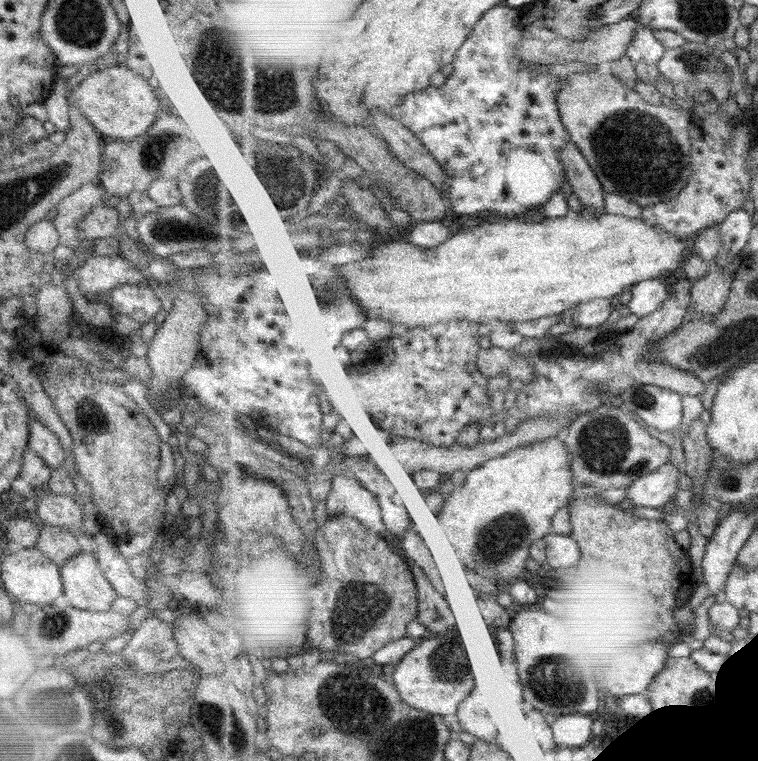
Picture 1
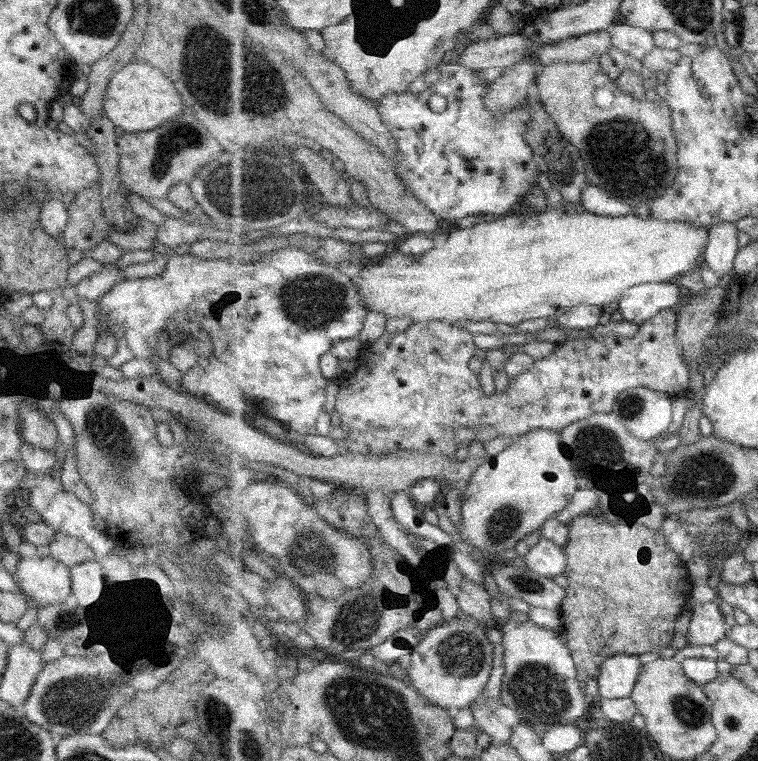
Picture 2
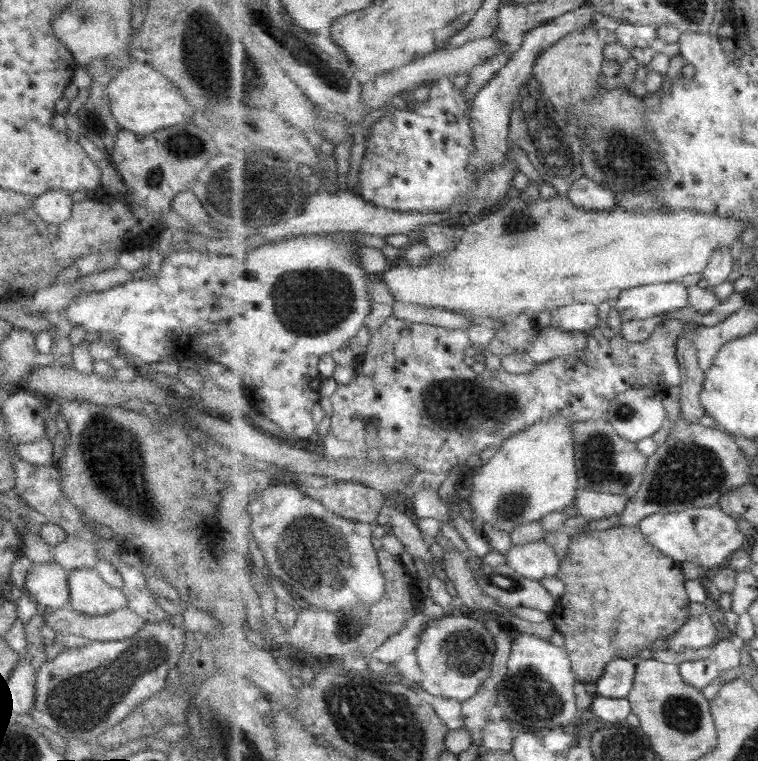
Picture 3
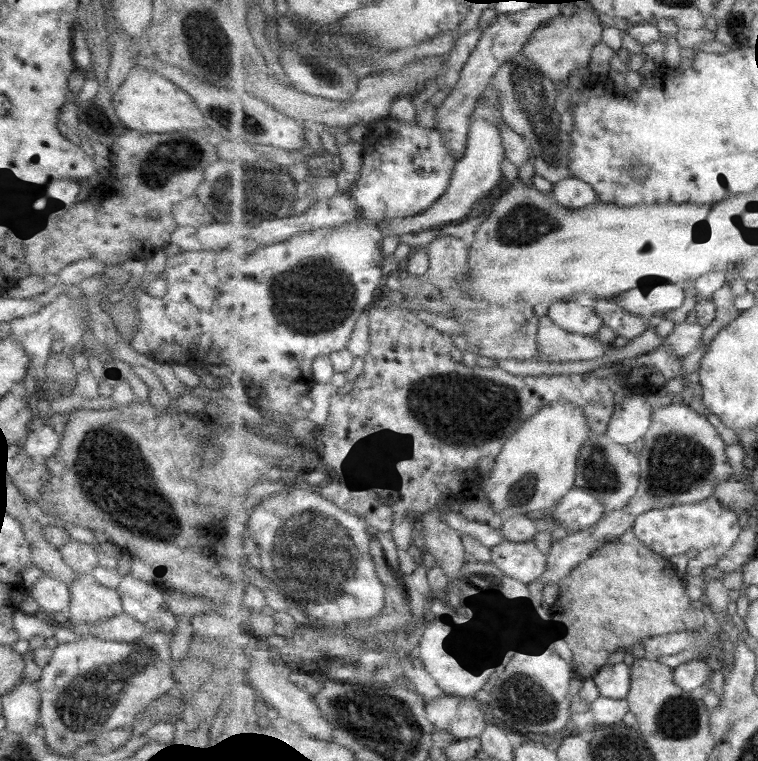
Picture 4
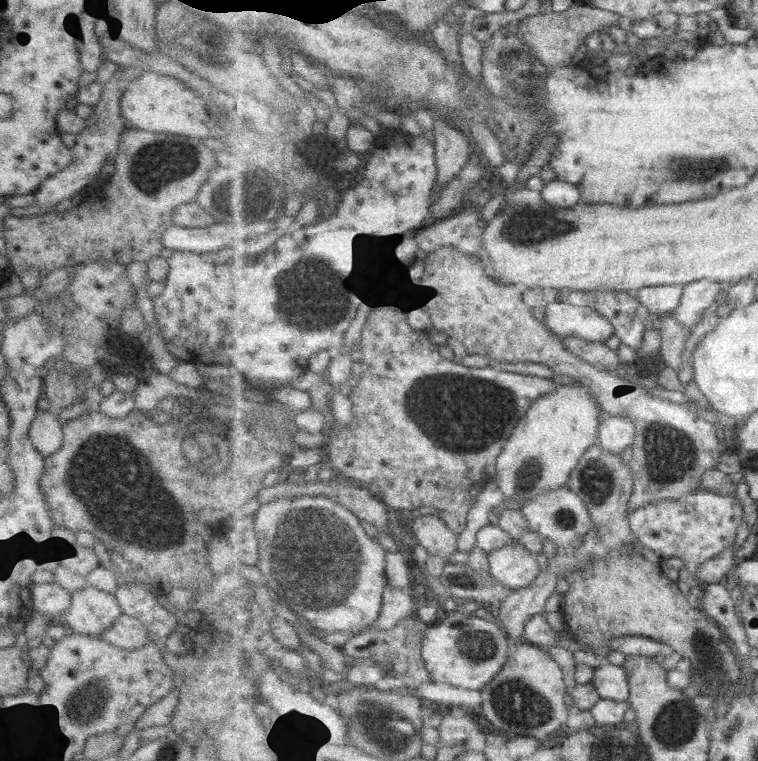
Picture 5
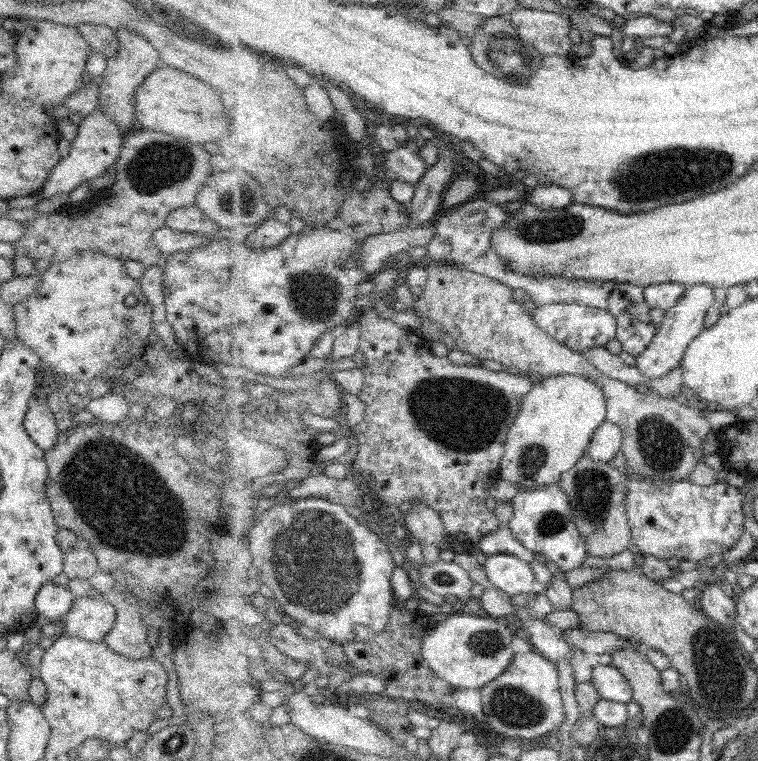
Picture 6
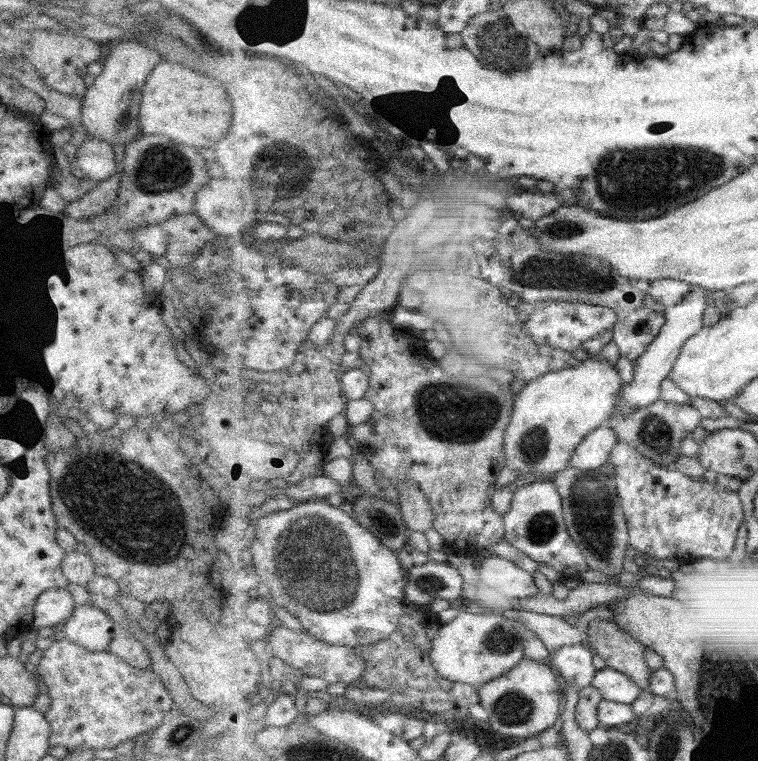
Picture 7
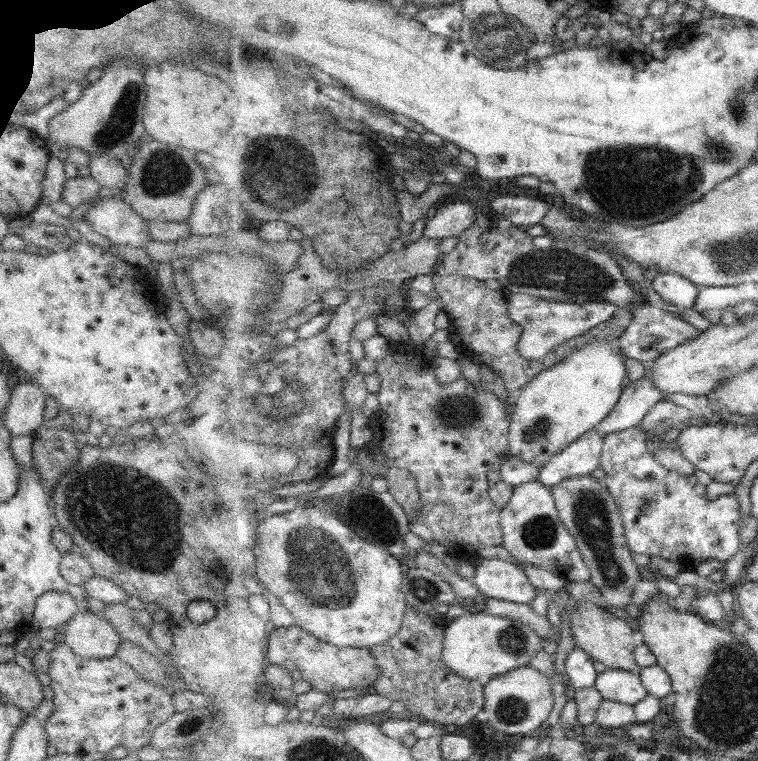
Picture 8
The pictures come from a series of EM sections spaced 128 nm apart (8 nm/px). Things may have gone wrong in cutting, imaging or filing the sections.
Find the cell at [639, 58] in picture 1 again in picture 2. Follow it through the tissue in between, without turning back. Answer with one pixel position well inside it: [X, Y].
[638, 44]

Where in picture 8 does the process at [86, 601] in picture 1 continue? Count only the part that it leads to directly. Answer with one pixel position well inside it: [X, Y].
[90, 636]

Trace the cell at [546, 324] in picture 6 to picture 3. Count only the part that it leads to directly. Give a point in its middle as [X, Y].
[581, 318]

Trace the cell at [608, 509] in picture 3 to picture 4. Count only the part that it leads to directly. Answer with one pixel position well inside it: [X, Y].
[579, 510]

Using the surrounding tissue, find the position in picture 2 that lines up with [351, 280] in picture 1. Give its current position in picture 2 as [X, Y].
[338, 286]

